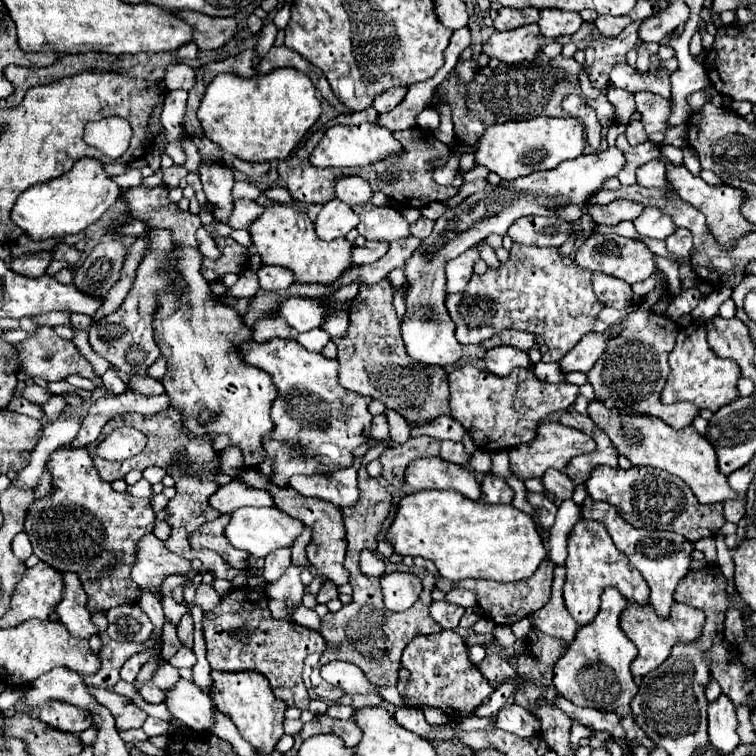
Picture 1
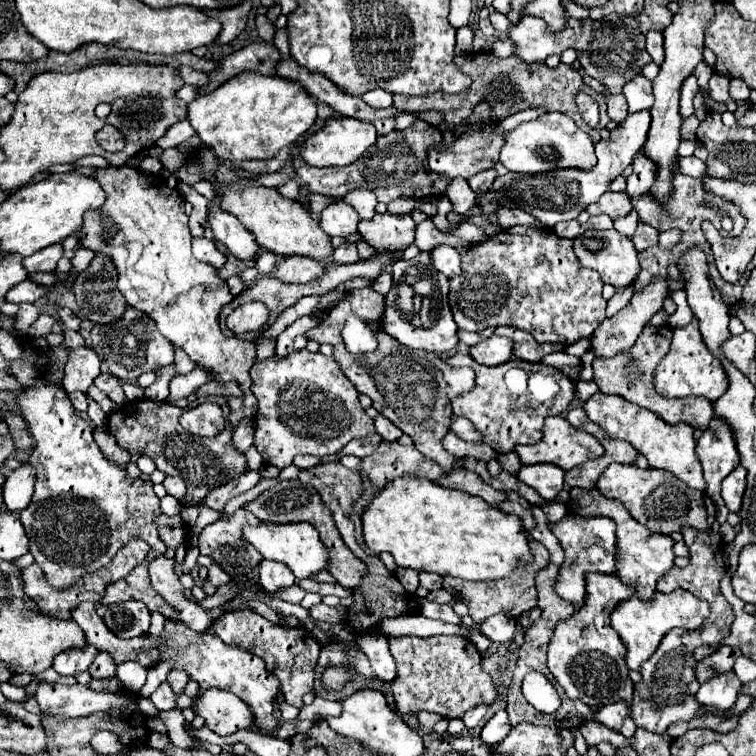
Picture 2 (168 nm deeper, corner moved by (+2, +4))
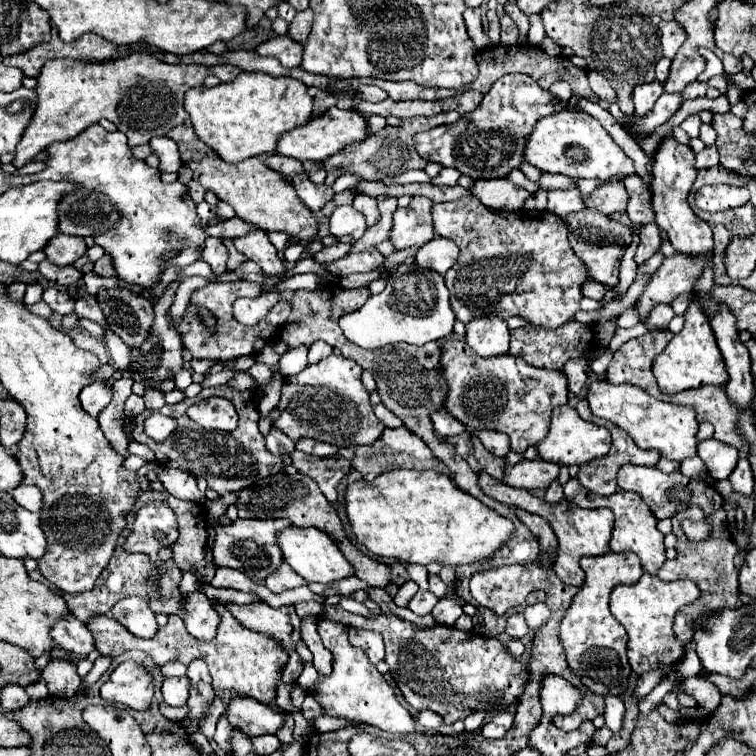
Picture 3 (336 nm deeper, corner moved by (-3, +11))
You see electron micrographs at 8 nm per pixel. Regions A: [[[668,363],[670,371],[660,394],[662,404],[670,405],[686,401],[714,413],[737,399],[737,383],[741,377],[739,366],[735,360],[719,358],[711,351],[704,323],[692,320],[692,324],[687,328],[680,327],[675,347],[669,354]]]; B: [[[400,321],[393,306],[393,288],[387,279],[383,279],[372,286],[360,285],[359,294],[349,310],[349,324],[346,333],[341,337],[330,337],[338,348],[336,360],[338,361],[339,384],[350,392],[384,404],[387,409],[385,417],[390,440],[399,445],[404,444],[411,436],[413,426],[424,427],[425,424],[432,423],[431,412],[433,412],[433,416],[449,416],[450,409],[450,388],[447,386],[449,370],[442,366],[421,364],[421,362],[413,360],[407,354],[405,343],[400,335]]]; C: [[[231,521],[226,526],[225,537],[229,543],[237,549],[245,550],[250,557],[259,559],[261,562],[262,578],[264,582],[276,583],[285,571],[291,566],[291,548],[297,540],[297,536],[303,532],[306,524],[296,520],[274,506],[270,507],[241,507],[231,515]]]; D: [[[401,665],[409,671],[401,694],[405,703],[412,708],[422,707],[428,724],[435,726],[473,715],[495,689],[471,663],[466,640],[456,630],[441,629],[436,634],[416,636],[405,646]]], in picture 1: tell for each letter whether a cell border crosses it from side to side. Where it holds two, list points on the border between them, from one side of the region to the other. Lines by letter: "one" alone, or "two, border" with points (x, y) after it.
A: one
B: two, border (387, 410), (395, 411), (410, 428)
C: two, border (290, 549), (288, 547), (281, 547), (278, 550), (271, 551), (262, 561)
D: two, border (422, 707), (424, 705), (438, 707), (450, 720)

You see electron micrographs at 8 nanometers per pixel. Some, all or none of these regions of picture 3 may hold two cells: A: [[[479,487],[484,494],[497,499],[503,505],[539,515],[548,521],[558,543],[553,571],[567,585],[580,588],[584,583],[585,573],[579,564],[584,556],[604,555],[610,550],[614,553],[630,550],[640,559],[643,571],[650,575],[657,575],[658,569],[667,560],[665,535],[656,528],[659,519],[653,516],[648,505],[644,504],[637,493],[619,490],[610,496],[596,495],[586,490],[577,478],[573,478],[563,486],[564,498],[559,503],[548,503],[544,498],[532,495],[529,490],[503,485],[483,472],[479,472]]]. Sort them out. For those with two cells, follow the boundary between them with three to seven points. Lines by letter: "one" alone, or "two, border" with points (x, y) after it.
A: two, border (564, 498), (583, 507), (606, 507), (612, 513), (614, 526), (609, 538), (610, 549)

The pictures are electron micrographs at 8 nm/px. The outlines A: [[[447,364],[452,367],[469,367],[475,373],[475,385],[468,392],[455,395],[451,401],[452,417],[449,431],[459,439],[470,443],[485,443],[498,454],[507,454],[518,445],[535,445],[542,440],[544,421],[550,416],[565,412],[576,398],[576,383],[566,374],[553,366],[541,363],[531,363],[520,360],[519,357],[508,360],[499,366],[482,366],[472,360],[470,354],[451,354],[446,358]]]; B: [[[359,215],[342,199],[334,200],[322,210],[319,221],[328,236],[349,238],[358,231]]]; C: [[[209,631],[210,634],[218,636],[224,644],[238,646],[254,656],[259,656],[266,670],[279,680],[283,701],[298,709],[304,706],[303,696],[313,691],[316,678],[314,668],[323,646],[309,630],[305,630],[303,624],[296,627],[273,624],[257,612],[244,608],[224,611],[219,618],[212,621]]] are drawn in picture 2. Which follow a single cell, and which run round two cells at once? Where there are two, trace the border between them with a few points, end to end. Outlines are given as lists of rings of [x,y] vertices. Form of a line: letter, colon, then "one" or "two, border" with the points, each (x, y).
A: two, border (454, 417), (456, 415), (466, 417), (480, 434), (482, 442)
B: one
C: one

